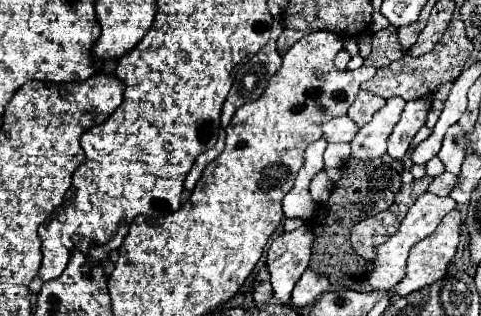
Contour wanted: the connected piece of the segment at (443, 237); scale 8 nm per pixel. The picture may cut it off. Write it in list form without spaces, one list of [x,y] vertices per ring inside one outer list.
[[[453,209],[451,213],[447,213],[443,217],[443,221],[439,223],[439,227],[425,239],[421,239],[415,247],[411,247],[411,253],[409,253],[409,261],[407,261],[407,275],[405,279],[391,291],[391,297],[405,297],[407,293],[413,293],[417,287],[423,287],[423,285],[431,285],[435,281],[439,281],[445,271],[447,271],[447,265],[449,261],[453,259],[455,251],[457,251],[457,245],[459,245],[459,235],[461,235],[461,211],[459,209]]]

